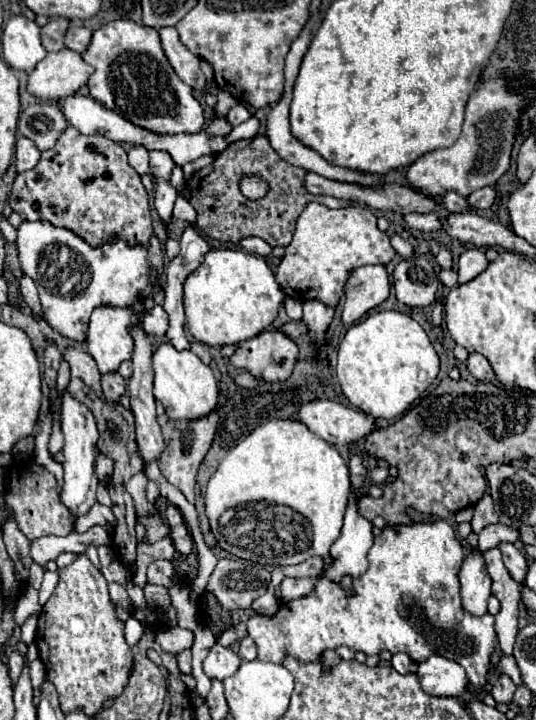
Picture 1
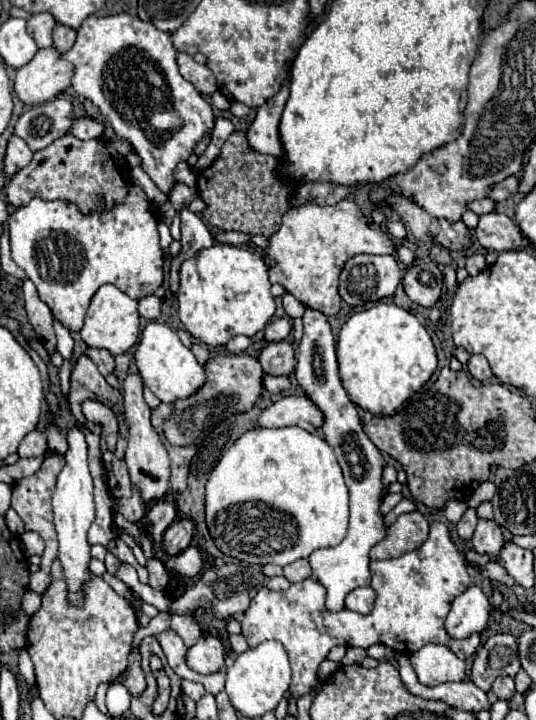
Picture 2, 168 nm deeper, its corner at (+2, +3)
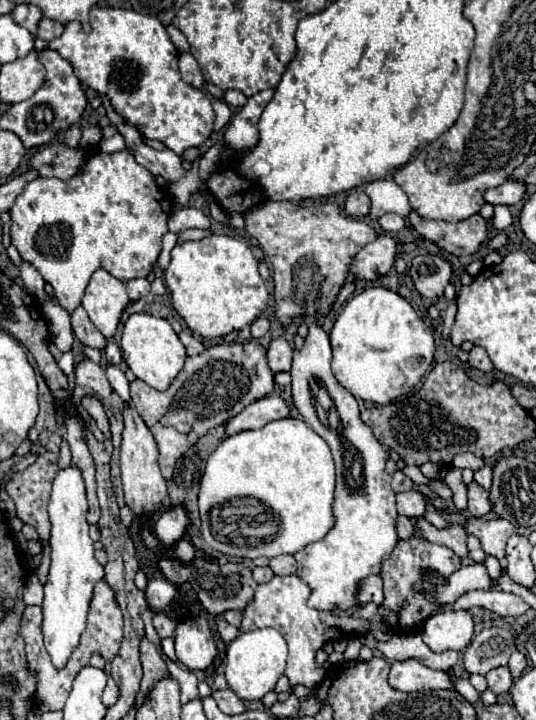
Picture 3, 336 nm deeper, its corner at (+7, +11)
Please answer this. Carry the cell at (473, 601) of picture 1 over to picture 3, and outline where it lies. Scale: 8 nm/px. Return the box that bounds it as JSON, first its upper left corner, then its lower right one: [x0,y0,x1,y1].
[421,609,475,653]

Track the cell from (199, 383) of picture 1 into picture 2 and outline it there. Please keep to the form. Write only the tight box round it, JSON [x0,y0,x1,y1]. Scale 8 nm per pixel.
[134,321,204,403]

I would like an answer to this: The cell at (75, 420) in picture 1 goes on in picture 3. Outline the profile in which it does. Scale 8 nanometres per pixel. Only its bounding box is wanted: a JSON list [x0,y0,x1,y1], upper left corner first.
[41,465,105,667]

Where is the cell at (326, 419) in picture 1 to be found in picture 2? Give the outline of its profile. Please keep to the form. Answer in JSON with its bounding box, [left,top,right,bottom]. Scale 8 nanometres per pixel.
[258,397,322,433]

